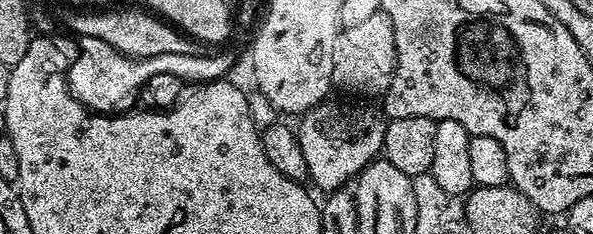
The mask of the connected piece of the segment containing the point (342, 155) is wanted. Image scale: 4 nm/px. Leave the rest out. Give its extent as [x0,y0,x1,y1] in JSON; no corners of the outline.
[296,99,386,191]

